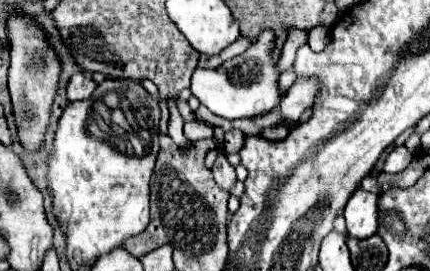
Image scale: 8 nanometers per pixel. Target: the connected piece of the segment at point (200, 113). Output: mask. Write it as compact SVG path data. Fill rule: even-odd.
M200 106L200 108L196 110L196 118L202 120L202 122L208 122L208 124L212 124L212 126L234 128L234 122L228 122L228 120L224 120L224 118L216 118L216 116L206 108L206 106Z

